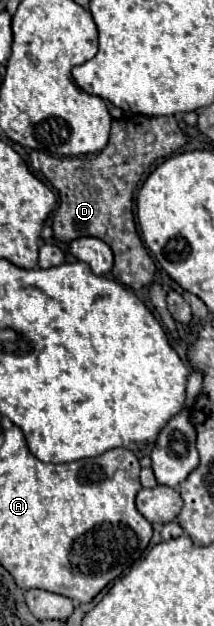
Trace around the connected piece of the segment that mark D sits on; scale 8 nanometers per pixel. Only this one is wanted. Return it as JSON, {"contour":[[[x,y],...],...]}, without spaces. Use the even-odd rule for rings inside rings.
{"contour":[[[139,116],[139,120],[113,120],[107,148],[93,156],[93,160],[57,158],[33,150],[31,166],[43,174],[45,180],[49,180],[49,184],[59,192],[59,208],[51,224],[55,240],[71,242],[81,236],[95,236],[105,240],[117,260],[113,266],[113,276],[133,290],[149,286],[155,276],[155,264],[147,254],[133,222],[133,190],[137,188],[143,172],[151,168],[153,162],[175,154],[181,146],[187,144],[187,140],[187,134],[181,132],[173,116]],[[147,126],[151,132],[149,144]]]}

